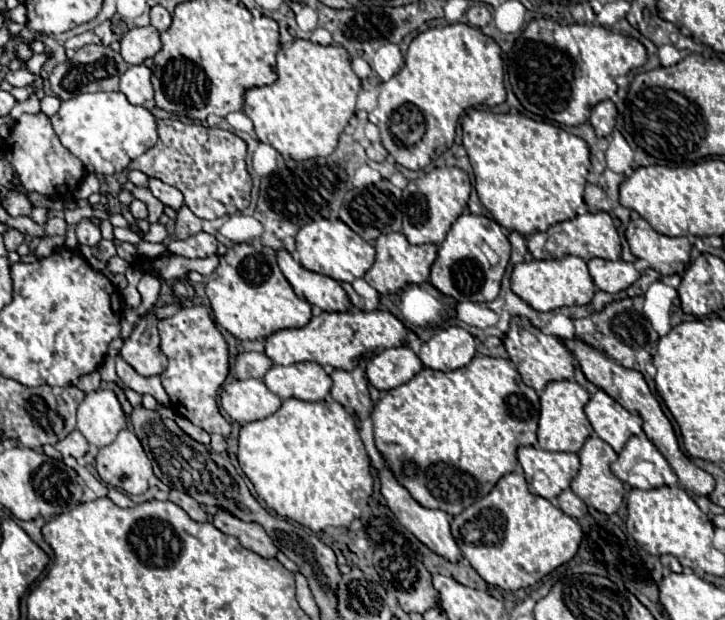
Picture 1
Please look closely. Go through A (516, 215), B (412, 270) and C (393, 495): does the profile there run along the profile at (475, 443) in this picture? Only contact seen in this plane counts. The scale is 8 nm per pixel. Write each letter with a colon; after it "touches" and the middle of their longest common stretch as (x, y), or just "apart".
A: apart
B: apart
C: touches (413, 496)

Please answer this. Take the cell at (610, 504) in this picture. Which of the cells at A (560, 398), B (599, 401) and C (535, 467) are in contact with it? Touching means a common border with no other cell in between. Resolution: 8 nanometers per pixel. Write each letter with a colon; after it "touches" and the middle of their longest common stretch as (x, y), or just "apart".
A: touches (584, 442)
B: touches (607, 443)
C: touches (578, 472)

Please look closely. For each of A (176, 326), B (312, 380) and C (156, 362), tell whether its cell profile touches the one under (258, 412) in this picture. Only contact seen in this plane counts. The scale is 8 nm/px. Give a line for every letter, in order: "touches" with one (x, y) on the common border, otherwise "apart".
A: touches (220, 406)
B: touches (271, 390)
C: apart

